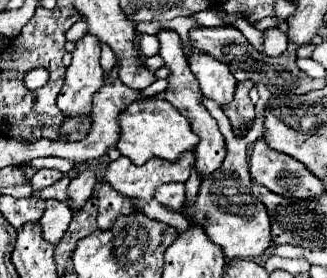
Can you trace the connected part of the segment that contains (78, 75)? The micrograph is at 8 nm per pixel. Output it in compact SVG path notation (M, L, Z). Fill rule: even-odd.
M85 34L75 42L73 62L67 68L65 84L57 96L57 106L65 112L67 118L91 114L93 94L103 86L105 72L99 66L101 42L97 36Z

